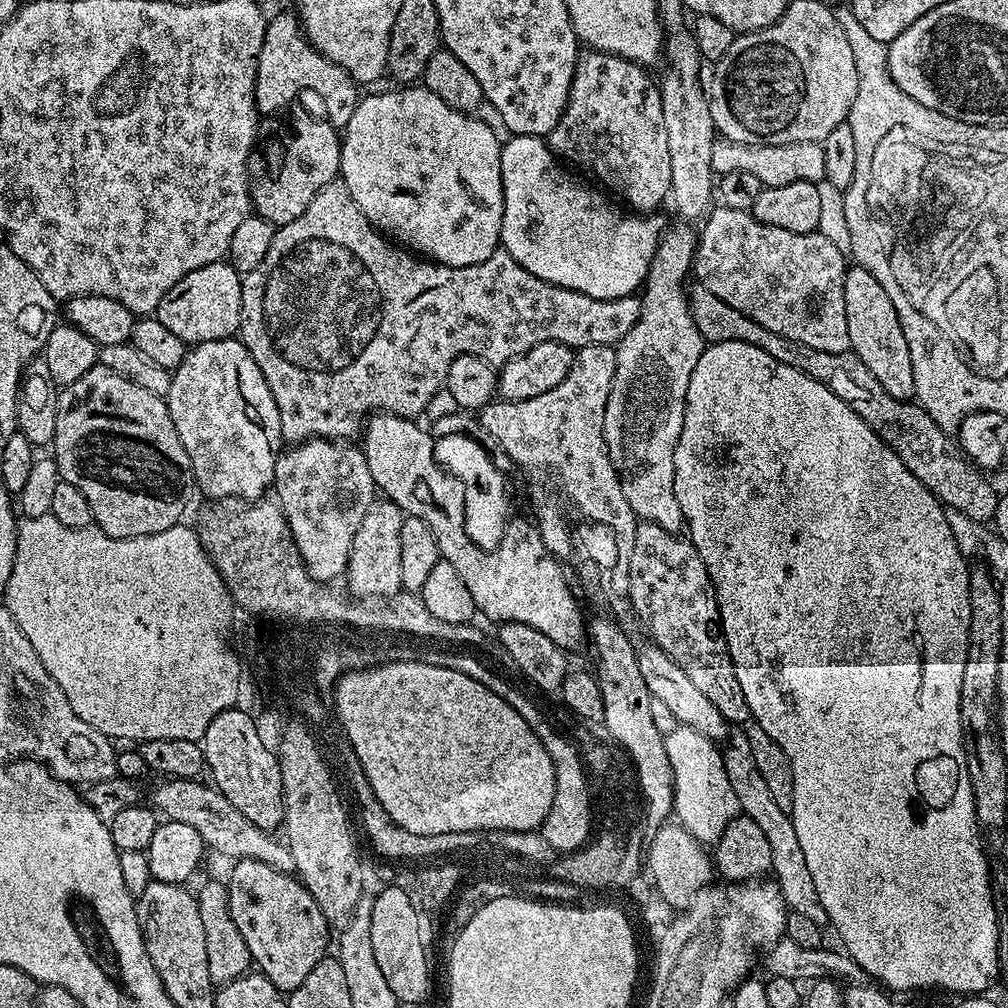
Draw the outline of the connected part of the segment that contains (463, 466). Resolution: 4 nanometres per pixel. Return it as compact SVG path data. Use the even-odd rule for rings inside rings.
M458 434L437 437L432 449L440 468L446 469L452 477L464 483L464 529L467 536L472 542L486 544L486 547L501 542L510 516L508 494L506 480L489 457L489 451L470 437Z

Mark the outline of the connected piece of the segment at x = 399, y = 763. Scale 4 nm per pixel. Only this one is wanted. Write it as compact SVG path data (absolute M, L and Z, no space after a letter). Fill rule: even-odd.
M394 661L374 668L345 672L337 680L334 689L335 709L339 725L349 738L354 754L360 759L361 768L369 779L370 786L382 808L386 810L394 824L410 834L450 835L452 832L484 831L524 831L530 832L541 827L551 803L554 802L555 772L551 756L538 740L538 735L530 730L518 711L504 701L493 690L488 689L474 678L458 673L444 666L427 665L420 661Z

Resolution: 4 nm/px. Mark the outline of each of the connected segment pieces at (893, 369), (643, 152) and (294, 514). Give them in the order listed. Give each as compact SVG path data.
M852 266L845 271L844 285L846 286L846 330L850 330L850 351L870 369L870 374L878 378L879 384L886 389L890 398L912 400L916 394L914 386L914 365L910 362L910 350L906 347L906 338L902 334L902 322L898 322L898 310L890 302L886 290L876 279L874 274L862 270L859 266Z
M595 50L585 53L585 56L583 53L576 61L564 112L558 118L554 130L546 137L548 149L573 169L581 168L582 171L589 172L593 181L601 180L605 184L603 187L609 193L617 192L631 211L637 214L655 213L659 209L656 207L663 200L665 202L669 199L672 190L669 139L666 138L662 98L657 81L652 81L644 73L647 71L633 60Z
M327 438L302 440L285 447L274 466L275 499L284 512L306 570L321 582L332 582L328 580L339 576L341 579L347 573L354 534L358 534L362 517L378 496L363 451L348 444L351 443Z

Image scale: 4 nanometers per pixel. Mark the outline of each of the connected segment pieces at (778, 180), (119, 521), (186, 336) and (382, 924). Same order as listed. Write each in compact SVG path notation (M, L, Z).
M716 138L710 162L716 174L731 174L734 170L746 170L758 177L765 188L790 186L790 182L810 182L820 184L826 170L826 154L820 142L790 142L782 146L762 146L761 144L739 144L733 140Z
M103 366L91 368L78 382L63 385L59 389L56 398L56 425L54 426L54 438L50 445L51 455L54 457L60 479L70 482L70 486L78 486L82 490L86 502L90 502L90 510L95 527L102 529L107 536L114 538L134 538L146 534L158 534L170 526L181 523L184 511L188 508L188 499L194 493L194 481L192 479L192 467L190 466L190 454L186 454L186 446L182 446L182 438L178 438L178 430L174 430L174 418L170 418L168 401L158 394L150 394L150 390L142 390L134 382L122 378L122 374L114 374L114 370Z
M227 262L202 266L166 290L166 298L162 298L154 315L188 346L235 337L240 330L242 314L241 279L241 273Z
M401 886L384 888L372 896L372 913L370 914L370 946L374 946L374 958L394 990L397 1001L401 1005L423 1005L421 996L427 991L427 968L424 967L423 952L417 936L416 918L412 913L410 895Z

